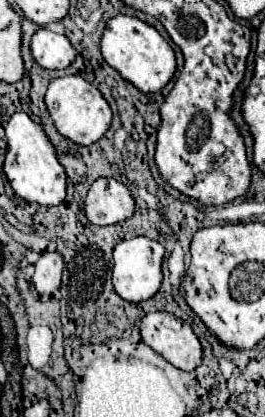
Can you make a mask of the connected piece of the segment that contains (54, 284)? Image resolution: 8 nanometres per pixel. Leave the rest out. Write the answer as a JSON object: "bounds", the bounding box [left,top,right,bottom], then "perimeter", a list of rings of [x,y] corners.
{"bounds":[31,251,63,297],"perimeter":[[[45,251],[35,263],[35,273],[31,277],[31,283],[39,295],[51,297],[61,287],[61,273],[63,273],[61,255]]]}

